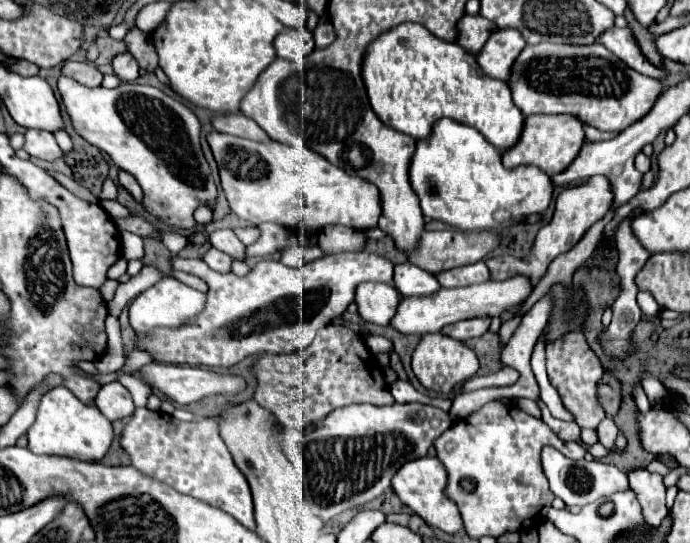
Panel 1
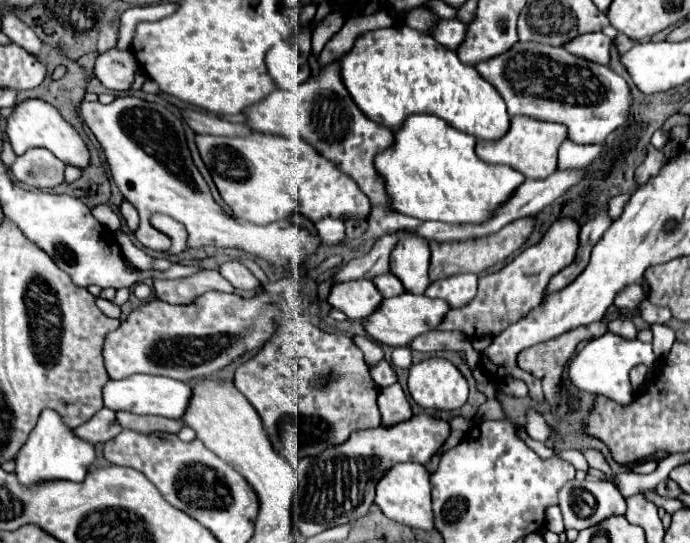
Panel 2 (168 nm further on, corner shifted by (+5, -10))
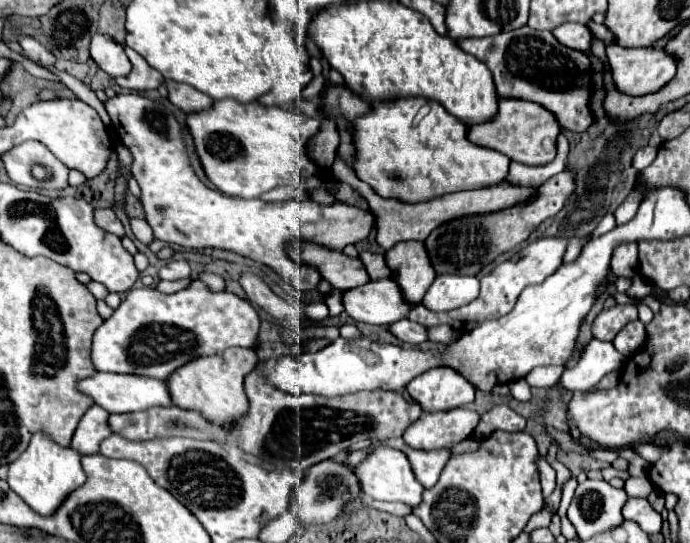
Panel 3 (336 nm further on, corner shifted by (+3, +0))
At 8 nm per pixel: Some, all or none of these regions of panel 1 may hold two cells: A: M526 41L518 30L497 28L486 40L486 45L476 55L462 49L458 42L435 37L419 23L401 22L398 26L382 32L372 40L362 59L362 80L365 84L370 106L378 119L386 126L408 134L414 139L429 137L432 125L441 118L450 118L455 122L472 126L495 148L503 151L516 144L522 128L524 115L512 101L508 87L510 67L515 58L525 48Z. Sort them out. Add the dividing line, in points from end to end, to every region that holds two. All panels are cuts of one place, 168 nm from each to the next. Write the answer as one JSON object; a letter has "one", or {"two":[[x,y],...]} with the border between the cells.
{"A":{"two":[[474,55],[475,62],[484,73],[506,82]]}}

